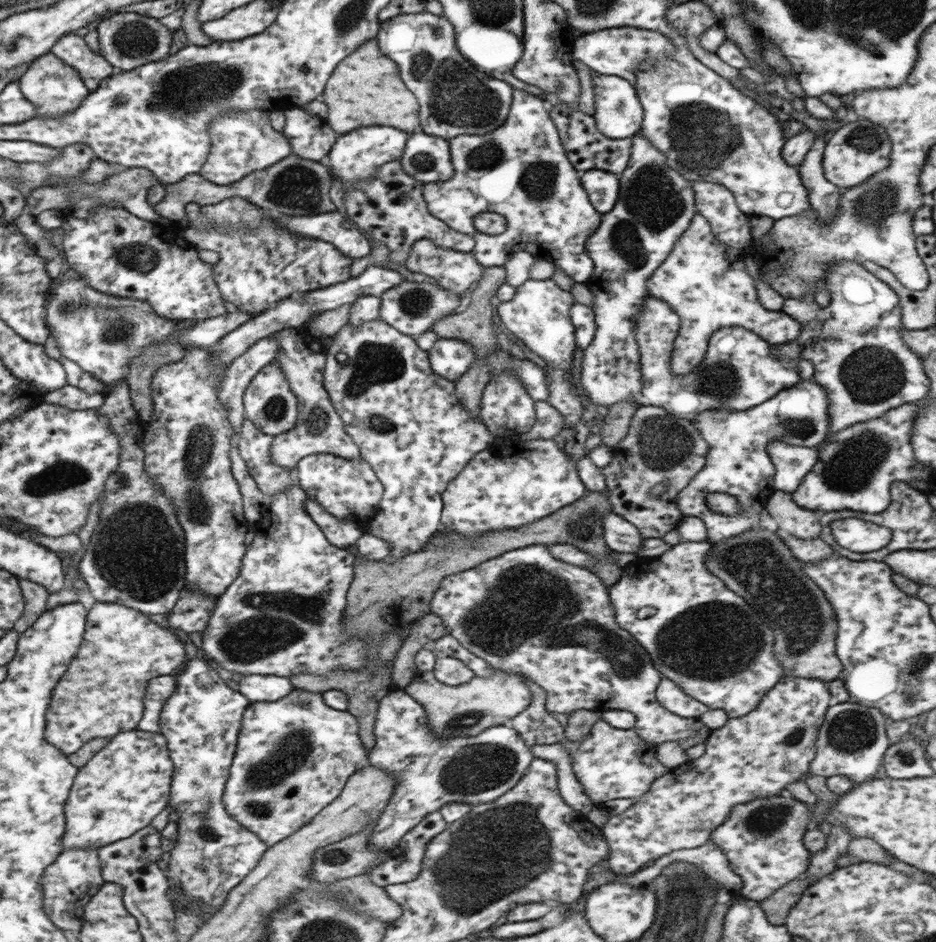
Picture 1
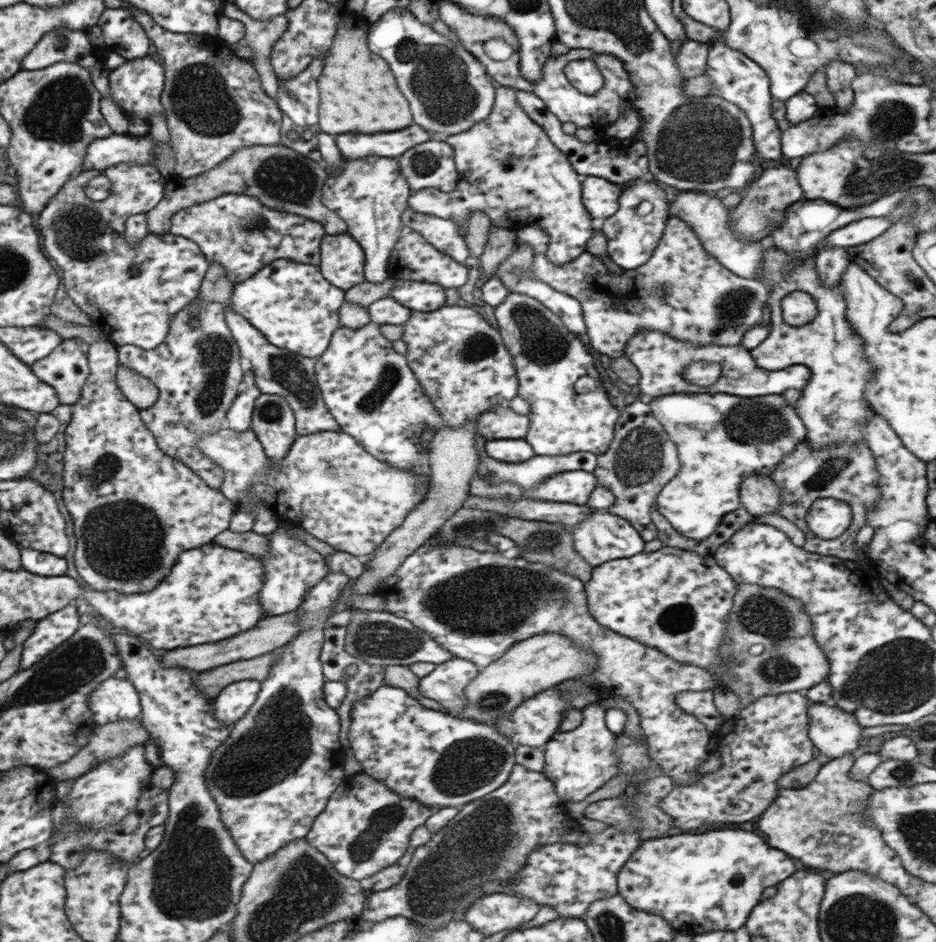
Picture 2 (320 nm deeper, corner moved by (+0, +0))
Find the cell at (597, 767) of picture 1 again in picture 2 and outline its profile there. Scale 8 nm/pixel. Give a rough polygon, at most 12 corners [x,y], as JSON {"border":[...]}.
{"border":[[597,702],[544,744],[542,773],[563,802],[618,774]]}

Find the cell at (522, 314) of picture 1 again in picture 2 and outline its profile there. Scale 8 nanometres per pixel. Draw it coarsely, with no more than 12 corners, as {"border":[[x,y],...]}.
{"border":[[509,292],[489,312],[534,455],[604,453],[618,411],[560,318]]}

